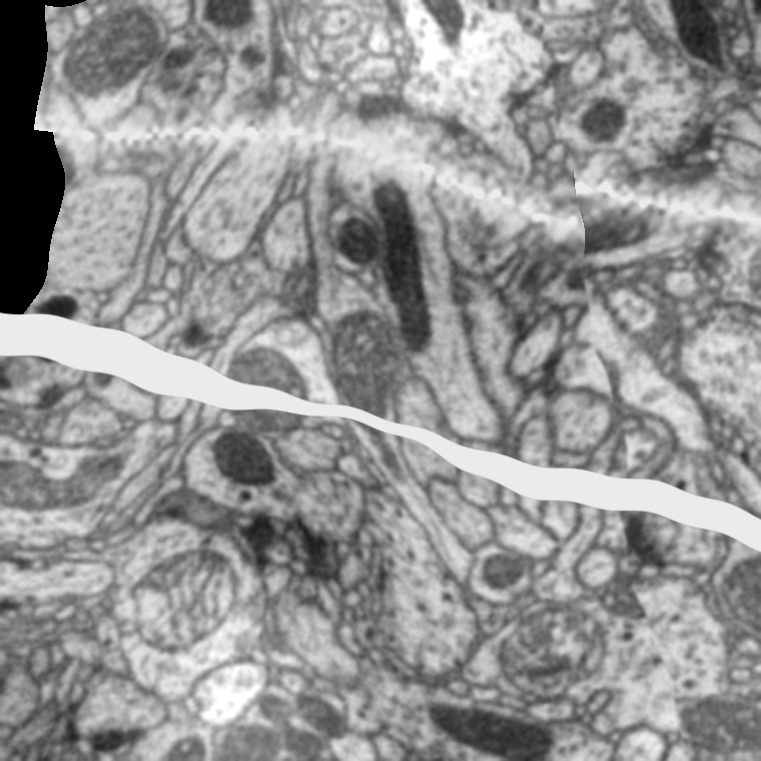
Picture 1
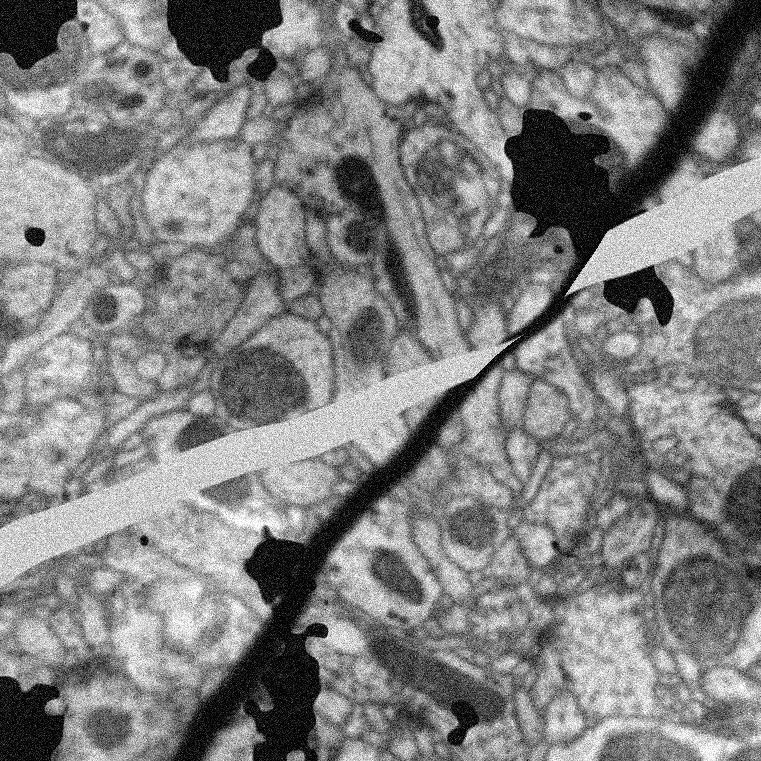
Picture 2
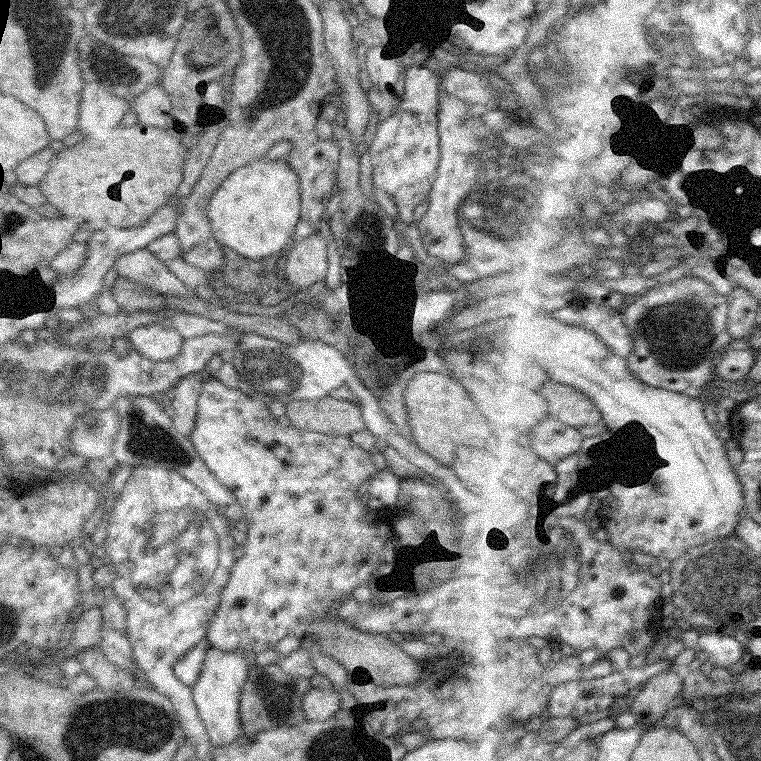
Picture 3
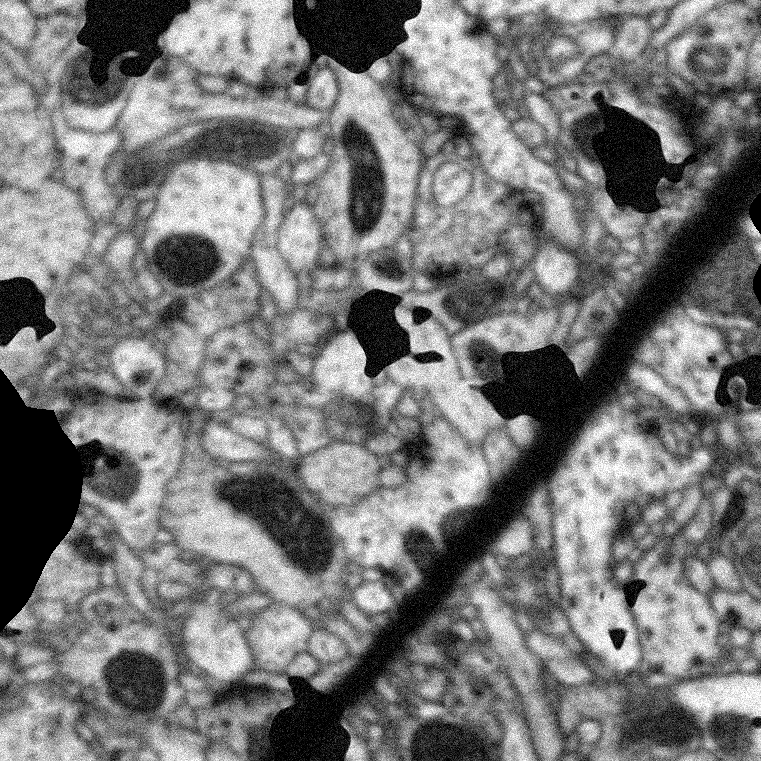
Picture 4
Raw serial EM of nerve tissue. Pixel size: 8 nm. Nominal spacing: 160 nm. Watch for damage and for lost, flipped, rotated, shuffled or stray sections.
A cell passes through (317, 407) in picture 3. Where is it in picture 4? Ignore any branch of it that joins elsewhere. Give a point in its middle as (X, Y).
(336, 477)

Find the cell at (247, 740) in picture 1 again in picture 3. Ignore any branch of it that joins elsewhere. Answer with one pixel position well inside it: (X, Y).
(272, 699)

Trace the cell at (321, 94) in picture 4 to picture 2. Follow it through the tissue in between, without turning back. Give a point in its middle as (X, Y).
(228, 117)

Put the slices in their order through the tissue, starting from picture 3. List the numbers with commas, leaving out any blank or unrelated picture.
3, 1, 2, 4

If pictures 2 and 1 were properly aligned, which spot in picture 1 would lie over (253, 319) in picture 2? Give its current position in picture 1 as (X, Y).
(251, 320)

